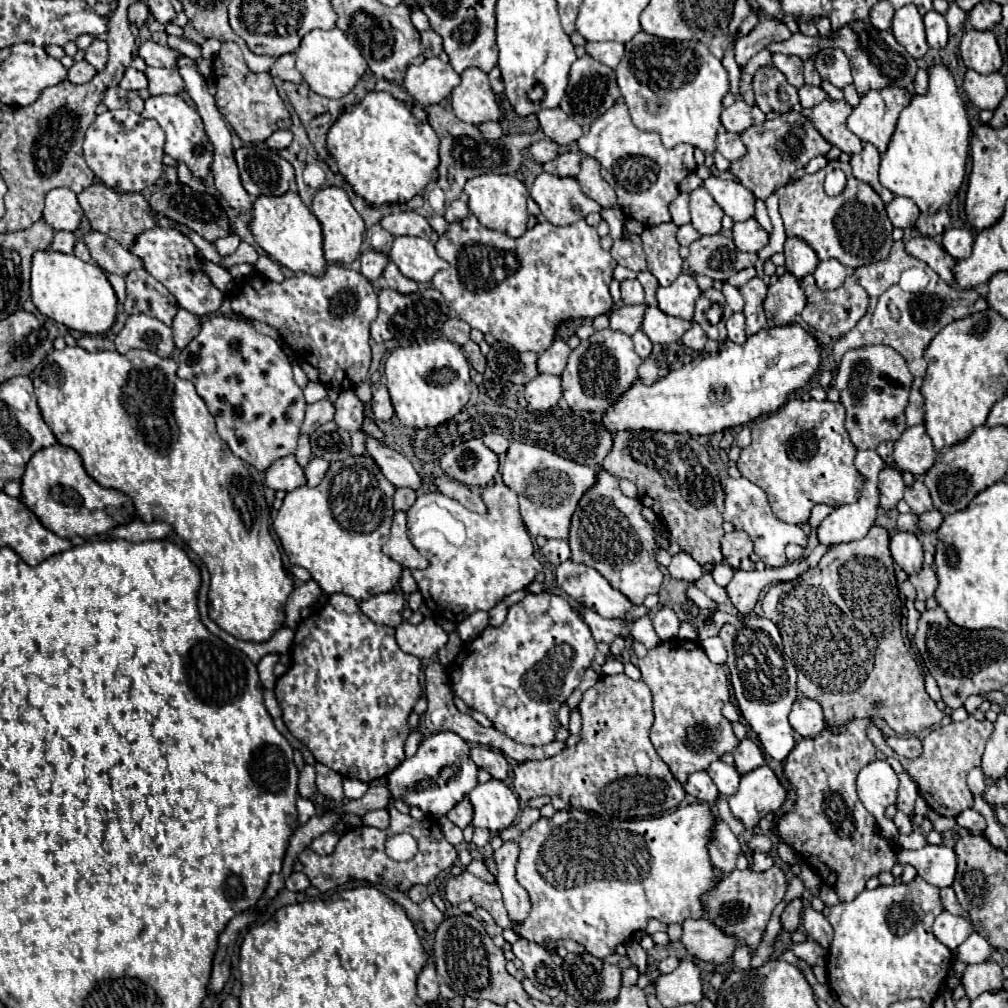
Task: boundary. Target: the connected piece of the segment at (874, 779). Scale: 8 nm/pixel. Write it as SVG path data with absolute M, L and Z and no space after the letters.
M872 761L858 773L858 797L862 805L874 815L881 833L888 842L898 843L898 830L891 830L893 822L886 819L884 809L896 801L896 789L898 789L898 777L896 771L886 761Z

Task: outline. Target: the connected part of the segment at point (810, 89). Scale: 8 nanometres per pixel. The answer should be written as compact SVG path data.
M804 85L802 89L798 89L798 95L800 95L800 105L804 109L812 109L828 97L828 93L816 85Z

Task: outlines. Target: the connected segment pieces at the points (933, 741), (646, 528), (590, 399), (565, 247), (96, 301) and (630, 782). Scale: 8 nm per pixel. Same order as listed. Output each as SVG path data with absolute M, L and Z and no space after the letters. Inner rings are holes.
M972 715L966 721L952 721L950 725L936 727L934 731L930 731L922 739L924 753L918 759L904 759L904 757L896 754L887 745L883 732L875 725L869 725L866 733L878 750L887 757L898 759L904 765L904 769L918 783L920 795L926 799L926 803L936 813L940 813L944 817L956 817L958 813L962 813L964 809L972 807L972 803L974 803L972 801L972 793L968 793L966 773L972 767L980 765L980 759L982 759L982 753L984 753L984 745L990 739L992 729L994 729L994 723L990 723L990 721L978 721Z
M598 471L596 483L578 501L570 525L570 549L572 559L594 567L612 589L624 593L634 605L642 605L652 593L658 593L662 573L656 563L656 541L652 527L640 515L642 503L630 499L620 491L620 483L614 475Z
M600 329L582 341L568 357L562 373L562 395L572 411L604 413L638 377L642 359L634 353L632 339L614 329Z
M468 215L464 221L450 223L436 243L436 253L450 267L434 275L432 287L444 295L450 317L458 317L482 333L492 333L498 341L510 343L516 351L534 351L542 355L556 339L560 323L568 319L594 319L612 309L608 285L616 261L602 249L596 227L590 227L584 219L566 227L544 221L528 229L522 237L512 239L506 233L484 227L474 215Z
M52 249L36 251L32 257L32 303L48 319L68 329L88 335L106 333L116 317L116 293L98 265L86 263L76 255L56 253Z
M624 673L612 677L602 675L598 683L584 693L578 707L582 715L582 741L576 747L568 747L550 759L526 761L514 769L512 785L520 801L526 803L538 795L560 795L572 807L618 819L652 817L670 811L682 803L682 799L686 797L682 785L674 779L666 763L658 757L648 737L654 721L654 711L652 693L644 681L632 681Z

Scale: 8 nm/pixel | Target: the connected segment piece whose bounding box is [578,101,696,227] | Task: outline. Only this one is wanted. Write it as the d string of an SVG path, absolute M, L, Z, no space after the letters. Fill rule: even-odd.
M616 101L612 109L598 117L578 139L578 147L584 155L600 161L600 175L616 191L618 207L624 215L646 227L672 221L668 207L678 197L678 183L696 169L692 145L676 145L674 149L666 149L658 133L642 131L632 123L624 101Z

